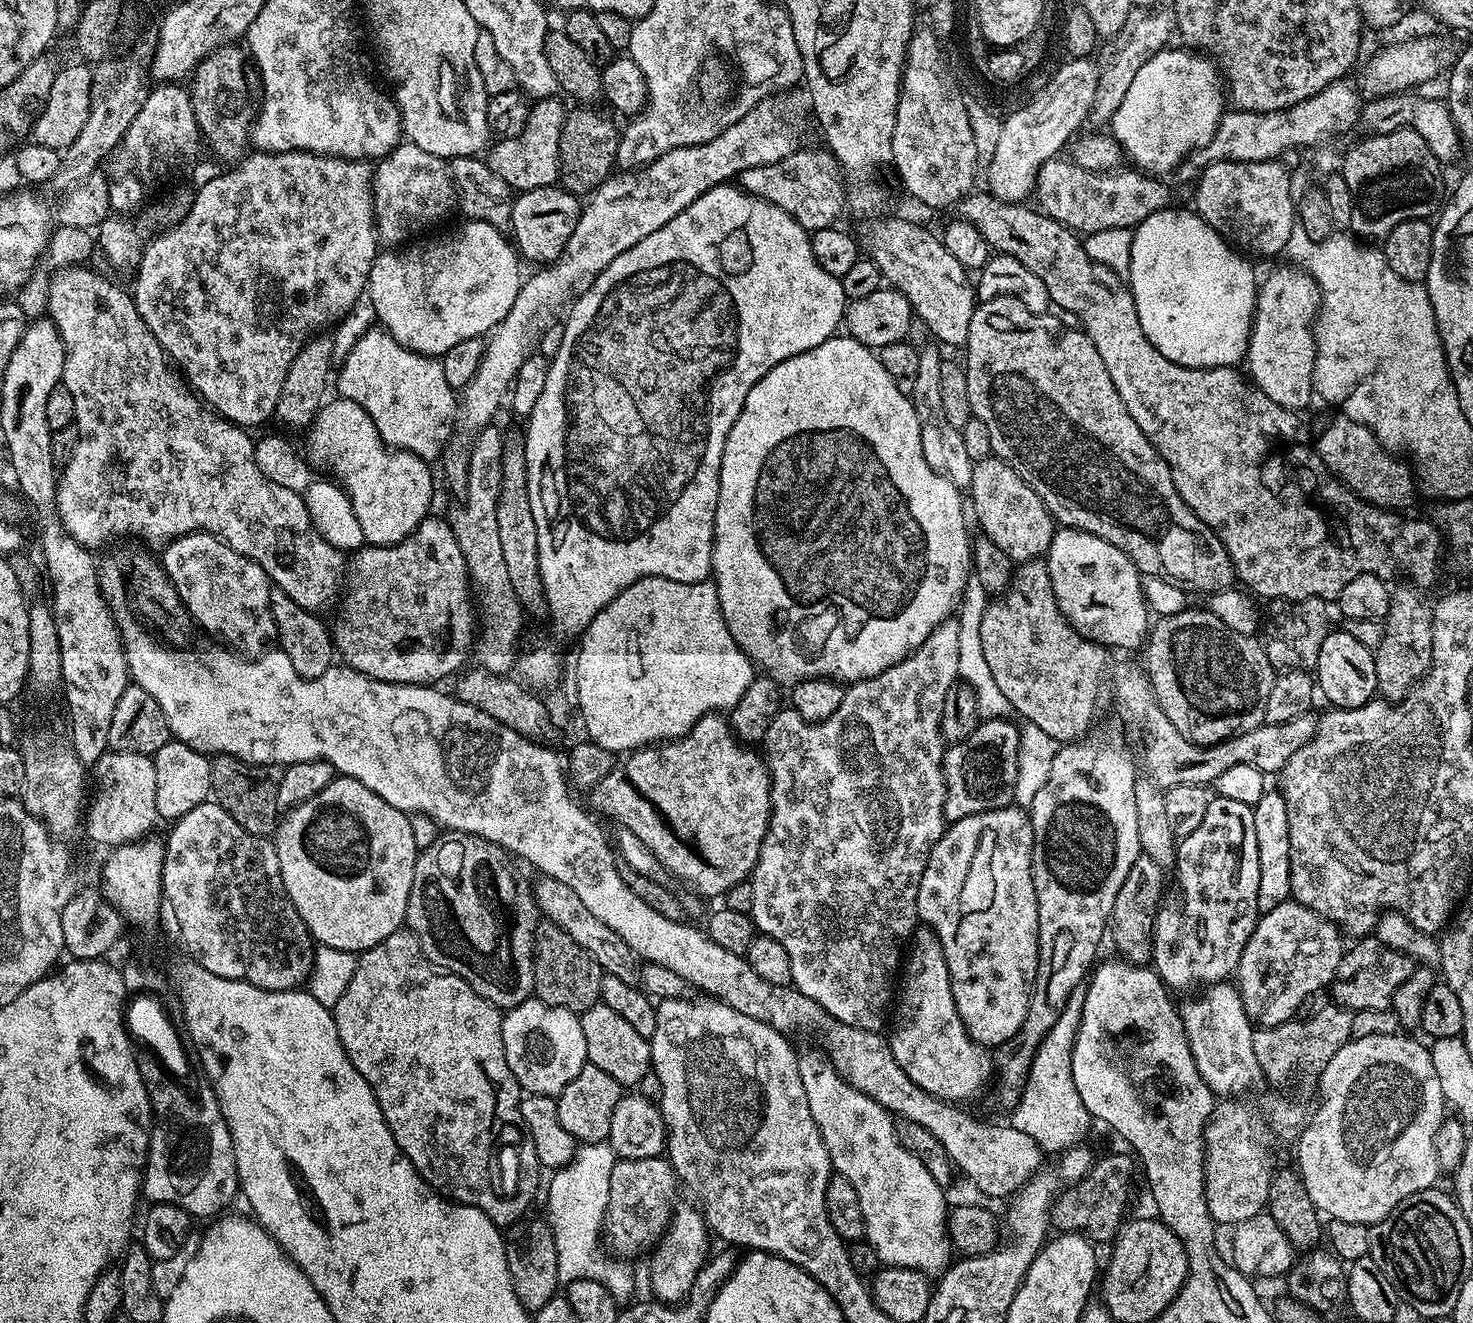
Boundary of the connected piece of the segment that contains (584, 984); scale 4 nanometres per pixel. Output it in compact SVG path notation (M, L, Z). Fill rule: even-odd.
M541 919L536 925L532 943L532 965L534 966L534 996L552 1008L565 1008L577 1014L590 1006L601 1003L603 968L562 926Z

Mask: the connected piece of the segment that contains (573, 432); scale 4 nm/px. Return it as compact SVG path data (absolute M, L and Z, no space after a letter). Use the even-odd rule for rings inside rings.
M729 182L729 183L727 183L727 184L719 184L719 185L718 185L718 186L714 186L714 187L713 187L713 188L711 188L711 189L710 189L710 190L706 190L706 194L702 194L702 195L701 195L701 196L700 196L700 197L699 197L699 198L697 198L697 199L696 199L696 200L695 200L695 201L694 201L694 202L690 202L690 206L686 206L686 210L682 210L682 214L678 214L678 215L677 215L677 216L675 216L675 217L674 217L674 218L670 218L670 222L666 222L666 226L662 226L662 230L654 230L654 234L650 234L650 238L642 238L642 242L638 242L638 246L630 246L630 250L626 250L626 251L625 251L625 252L623 252L623 253L622 253L622 254L618 254L618 258L614 258L614 262L610 262L610 270L612 270L612 272L610 272L610 278L616 278L616 280L618 280L618 278L622 278L622 280L618 280L618 282L616 282L616 284L610 284L610 288L608 288L608 292L606 292L606 294L604 294L604 298L602 298L602 300L600 300L600 304L598 304L598 310L596 310L596 312L594 312L594 316L592 316L592 320L590 320L590 322L588 322L588 326L586 326L586 328L584 328L584 330L582 330L582 332L580 332L580 334L578 334L578 336L576 336L576 340L574 340L574 344L572 344L572 348L568 348L568 340L566 340L566 344L559 344L559 343L557 343L557 344L556 344L556 345L555 345L555 348L554 348L554 355L553 355L553 356L552 356L552 357L551 357L551 360L550 360L550 363L549 363L549 366L548 366L548 373L547 373L547 374L546 374L546 386L545 386L545 387L544 387L544 388L543 388L543 389L542 389L542 398L538 398L538 406L534 406L534 410L533 410L533 411L532 411L532 413L531 413L531 414L529 414L529 416L528 416L528 417L526 417L526 424L528 424L528 433L526 433L526 434L524 434L524 433L523 433L523 436L522 436L522 439L523 439L523 442L524 442L524 453L525 453L525 454L526 454L526 466L527 466L527 467L528 467L528 486L542 486L542 462L544 462L544 464L546 464L546 450L548 450L548 444L550 444L550 402L554 402L554 392L556 392L556 388L558 388L558 372L564 372L564 350L570 350L570 358L568 358L568 362L570 362L570 364L568 364L568 366L574 366L574 368L604 368L604 374L596 374L596 372L584 372L584 378L582 378L582 380L580 380L580 382L578 382L578 374L582 374L582 372L578 372L578 370L572 370L572 382L564 382L564 388L562 388L562 406L564 406L564 434L562 434L562 446L566 446L566 454L562 454L562 462L560 462L560 466L558 466L558 468L556 468L556 470L548 470L548 472L560 472L560 474L562 474L562 480L564 480L564 494L566 494L566 502L568 502L568 504L570 504L570 510L578 510L578 518L576 518L576 520L578 520L578 522L576 522L576 532L546 532L546 530L548 530L548 528L546 528L546 524L548 524L548 522L554 522L554 520L550 520L550 492L548 492L548 496L546 496L546 492L540 492L540 488L528 488L528 493L529 493L529 494L530 494L530 510L534 510L534 522L535 522L535 523L536 523L536 524L537 524L537 526L538 526L538 566L539 566L539 567L540 567L540 577L541 577L541 578L542 578L542 586L543 586L543 587L544 587L544 595L545 595L545 596L547 596L547 598L548 598L548 610L547 610L547 615L548 615L548 616L549 616L549 617L551 617L551 616L552 616L552 624L553 624L553 626L554 626L554 627L556 627L556 628L561 628L561 630L562 630L562 631L564 631L564 632L565 632L565 634L566 634L566 635L568 635L568 636L573 636L573 638L576 638L576 637L579 637L579 636L580 636L580 635L581 635L581 634L583 634L583 633L584 633L584 632L585 632L585 631L586 631L586 630L587 630L587 628L588 628L588 627L589 627L589 626L590 626L590 622L594 622L594 618L595 618L595 617L596 617L596 616L597 616L597 614L599 614L599 612L601 612L601 611L602 611L602 609L604 609L604 607L606 607L606 605L607 605L607 604L609 604L609 603L610 603L610 602L614 602L614 598L618 598L618 594L622 594L622 590L626 590L626 589L627 589L627 588L628 588L628 587L630 587L630 586L631 586L631 585L632 585L632 584L633 584L633 583L634 583L634 582L638 582L638 581L639 581L639 580L641 580L641 578L642 578L642 577L643 577L643 576L661 576L661 577L662 577L662 578L670 578L670 579L671 579L671 580L673 580L673 581L674 581L674 582L686 582L686 583L687 583L687 584L697 584L697 583L698 583L698 582L702 582L702 581L703 581L703 580L708 580L708 579L709 579L709 577L711 577L711 576L712 576L712 543L713 543L713 542L714 542L714 518L715 518L715 517L716 517L716 507L717 507L717 506L718 506L718 498L719 498L719 497L720 497L720 463L721 463L721 462L722 462L722 454L723 454L723 453L724 453L724 447L725 447L725 446L726 446L726 438L727 438L727 437L728 437L728 435L729 435L729 434L730 434L730 430L731 430L731 429L732 429L732 427L733 427L733 426L734 426L734 422L735 422L735 421L736 421L736 419L737 419L737 418L738 418L738 414L739 414L739 413L740 413L740 411L741 411L741 410L742 410L742 406L743 406L743 405L744 405L744 403L745 403L745 402L746 402L746 394L750 394L750 390L751 390L751 389L752 389L752 387L754 387L754 386L755 386L755 385L756 385L756 383L757 383L757 382L759 382L759 380L761 380L761 379L762 379L762 378L763 378L763 376L765 376L765 374L766 374L766 373L767 373L767 372L769 372L769 371L770 371L770 370L774 370L774 366L778 366L778 365L779 365L779 364L781 364L781 363L782 363L782 362L786 362L786 361L787 361L787 360L789 360L789 359L790 359L790 358L794 358L794 357L795 357L795 356L797 356L797 355L798 355L798 354L802 354L802 353L803 353L803 352L809 352L809 351L810 351L810 350L814 350L814 346L822 346L822 342L826 342L826 341L827 341L827 340L829 340L829 338L831 338L831 337L832 337L832 336L834 336L834 335L837 335L837 332L838 332L838 329L839 329L839 328L840 328L840 327L841 327L841 324L842 324L842 321L843 321L843 318L844 318L844 313L845 313L845 311L846 311L846 301L845 301L845 298L844 298L844 291L843 291L843 290L842 290L842 286L841 286L841 285L840 285L840 277L839 277L839 276L831 276L831 275L830 275L830 274L826 274L826 270L822 270L822 266L818 266L818 258L814 258L814 250L813 250L813 249L812 249L812 238L811 238L811 235L810 235L810 234L809 234L809 232L808 232L808 231L806 231L806 229L804 229L804 227L803 227L803 226L801 226L801 224L799 224L799 223L798 223L798 222L797 222L797 220L796 220L796 219L795 219L795 218L793 218L793 216L791 216L791 215L790 215L790 214L786 214L786 210L782 210L782 209L781 209L781 208L779 208L779 207L778 207L778 206L774 206L774 205L773 205L773 204L771 204L771 203L770 203L770 202L766 202L766 201L765 201L765 200L760 200L760 199L759 199L759 198L758 198L758 197L757 197L757 196L751 196L751 195L750 195L750 193L749 193L749 192L745 192L745 191L744 191L744 189L743 189L743 187L740 187L740 186L737 186L737 185L736 185L736 184L735 184L735 183L732 183L732 182ZM628 264L644 264L644 268L638 268L638 270L634 270L634 272L632 272L632 274L628 274L628 276L624 276L624 278L622 278L622 272L628 272L628 270L630 270L630 266L628 266Z

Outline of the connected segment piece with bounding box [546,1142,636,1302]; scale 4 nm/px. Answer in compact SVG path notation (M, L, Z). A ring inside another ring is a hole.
M607 1142L599 1144L580 1144L572 1161L564 1168L557 1168L548 1180L548 1216L546 1223L552 1230L554 1246L558 1250L558 1278L560 1284L567 1286L570 1282L578 1282L582 1278L590 1278L590 1282L602 1282L610 1294L618 1302L628 1302L636 1292L636 1276L627 1259L617 1258L606 1251L602 1243L604 1231L604 1215L610 1202L610 1170L614 1170L618 1157L612 1145Z

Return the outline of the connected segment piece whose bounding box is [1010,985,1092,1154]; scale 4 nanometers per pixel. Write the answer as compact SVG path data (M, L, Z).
M1085 985L1075 987L1063 1007L1062 1014L1039 1044L1031 1060L1030 1074L1020 1094L1020 1101L1011 1112L1012 1127L1029 1134L1038 1142L1041 1151L1059 1154L1081 1143L1080 1138L1092 1126L1089 1112L1081 1104L1072 1072L1072 1050L1077 1028L1081 1024L1082 1008L1085 1005Z

